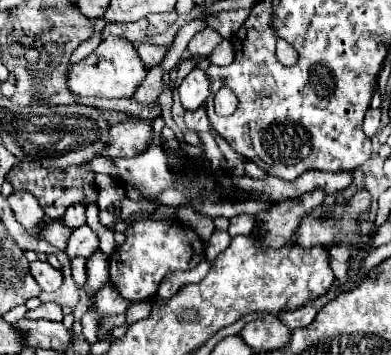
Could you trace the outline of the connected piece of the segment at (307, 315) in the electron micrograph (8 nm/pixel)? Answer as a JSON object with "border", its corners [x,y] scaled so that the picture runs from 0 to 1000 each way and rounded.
{"border":[[[788,854],[788,859],[772,859],[762,870],[742,870],[742,876],[721,876],[711,893],[721,893],[721,904],[742,921],[742,927],[767,927],[767,921],[783,921],[803,904],[813,882],[813,865],[803,854]]]}

